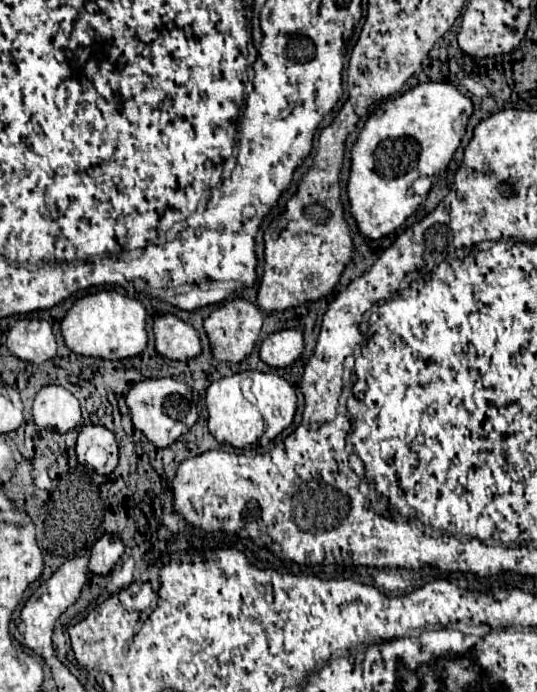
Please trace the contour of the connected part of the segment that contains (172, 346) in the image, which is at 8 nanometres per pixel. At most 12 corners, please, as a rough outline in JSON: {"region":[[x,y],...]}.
{"region":[[174,314],[154,322],[156,350],[172,360],[202,352],[200,334]]}

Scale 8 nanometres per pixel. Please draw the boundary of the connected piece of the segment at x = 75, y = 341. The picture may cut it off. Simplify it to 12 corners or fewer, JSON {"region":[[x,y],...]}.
{"region":[[100,290],[62,320],[66,346],[122,360],[146,350],[140,300]]}

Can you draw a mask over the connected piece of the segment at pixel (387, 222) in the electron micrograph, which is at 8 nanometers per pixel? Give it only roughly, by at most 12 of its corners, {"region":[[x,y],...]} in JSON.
{"region":[[424,82],[370,114],[350,212],[378,240],[448,170],[474,102]]}

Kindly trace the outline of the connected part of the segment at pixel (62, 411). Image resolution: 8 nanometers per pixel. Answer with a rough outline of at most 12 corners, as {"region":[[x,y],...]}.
{"region":[[46,384],[34,398],[40,428],[68,432],[80,424],[70,390]]}

